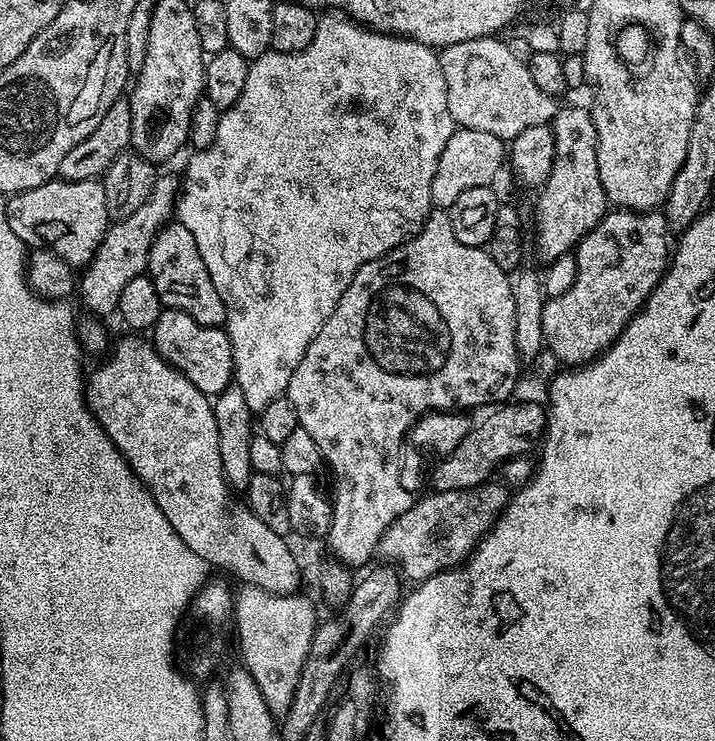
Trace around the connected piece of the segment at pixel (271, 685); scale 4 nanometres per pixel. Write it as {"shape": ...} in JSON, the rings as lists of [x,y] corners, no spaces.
{"shape":[[[244,584],[234,592],[234,636],[240,639],[242,667],[249,672],[274,717],[283,718],[294,702],[302,662],[316,633],[316,608],[301,594],[270,594],[253,584]]]}

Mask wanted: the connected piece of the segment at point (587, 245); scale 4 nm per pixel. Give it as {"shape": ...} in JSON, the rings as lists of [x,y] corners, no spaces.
{"shape":[[[616,208],[615,210],[605,212],[604,217],[600,219],[599,228],[596,228],[593,232],[587,232],[584,237],[580,239],[580,243],[577,244],[574,249],[576,261],[578,262],[578,274],[574,278],[574,286],[570,290],[566,290],[566,294],[545,299],[544,309],[542,310],[542,334],[544,335],[544,343],[547,351],[552,351],[553,354],[564,363],[561,365],[579,366],[589,363],[595,360],[601,352],[605,352],[606,349],[615,344],[616,339],[622,334],[624,327],[626,327],[631,322],[633,316],[643,308],[644,303],[648,300],[648,295],[655,290],[660,279],[662,279],[665,272],[668,271],[668,265],[670,263],[670,240],[668,244],[668,236],[670,237],[670,229],[668,220],[664,217],[663,211],[630,212],[626,208]]]}

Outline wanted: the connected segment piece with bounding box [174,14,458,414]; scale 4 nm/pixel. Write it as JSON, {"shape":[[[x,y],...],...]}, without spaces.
{"shape":[[[343,14],[321,15],[316,22],[314,42],[310,42],[310,46],[306,46],[306,50],[298,50],[297,52],[269,50],[266,54],[259,56],[257,60],[249,63],[246,87],[243,88],[242,95],[238,98],[238,102],[234,102],[232,108],[226,108],[220,112],[220,121],[218,122],[217,134],[214,135],[214,142],[211,142],[206,149],[191,153],[192,157],[189,158],[188,165],[184,168],[184,176],[182,175],[182,187],[178,193],[174,216],[179,224],[186,226],[186,230],[190,230],[190,235],[193,236],[194,243],[198,246],[198,254],[202,254],[202,262],[206,262],[206,270],[210,270],[210,278],[213,280],[215,288],[218,289],[218,294],[222,294],[222,302],[226,306],[226,331],[232,347],[234,382],[242,390],[242,398],[246,398],[246,406],[250,406],[252,413],[258,414],[262,410],[266,410],[266,406],[270,406],[270,402],[274,402],[274,398],[287,393],[290,378],[294,374],[294,370],[298,370],[298,362],[302,362],[302,354],[306,354],[310,342],[318,334],[318,330],[322,330],[326,318],[330,318],[330,314],[334,314],[342,294],[346,294],[346,286],[350,286],[356,271],[366,262],[385,256],[388,252],[393,252],[409,236],[414,236],[420,231],[424,220],[434,208],[430,198],[430,182],[434,182],[434,170],[438,170],[438,158],[442,158],[442,149],[445,148],[450,134],[456,131],[457,127],[458,125],[452,120],[446,102],[446,78],[442,74],[437,49],[428,48],[422,42],[411,40],[405,36],[388,36],[384,32],[373,32],[371,28],[365,28],[363,24],[357,24],[355,20],[350,20]]]}

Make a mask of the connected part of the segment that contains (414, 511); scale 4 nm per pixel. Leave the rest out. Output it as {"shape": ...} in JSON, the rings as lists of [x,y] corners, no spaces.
{"shape":[[[495,482],[479,484],[466,490],[433,491],[431,495],[424,496],[421,500],[419,497],[413,502],[410,510],[399,516],[380,539],[379,559],[382,558],[384,560],[381,561],[395,566],[405,581],[419,582],[434,574],[444,572],[448,568],[460,567],[472,555],[481,538],[492,529],[492,523],[501,516],[510,499],[509,489],[500,482],[498,484]]]}

